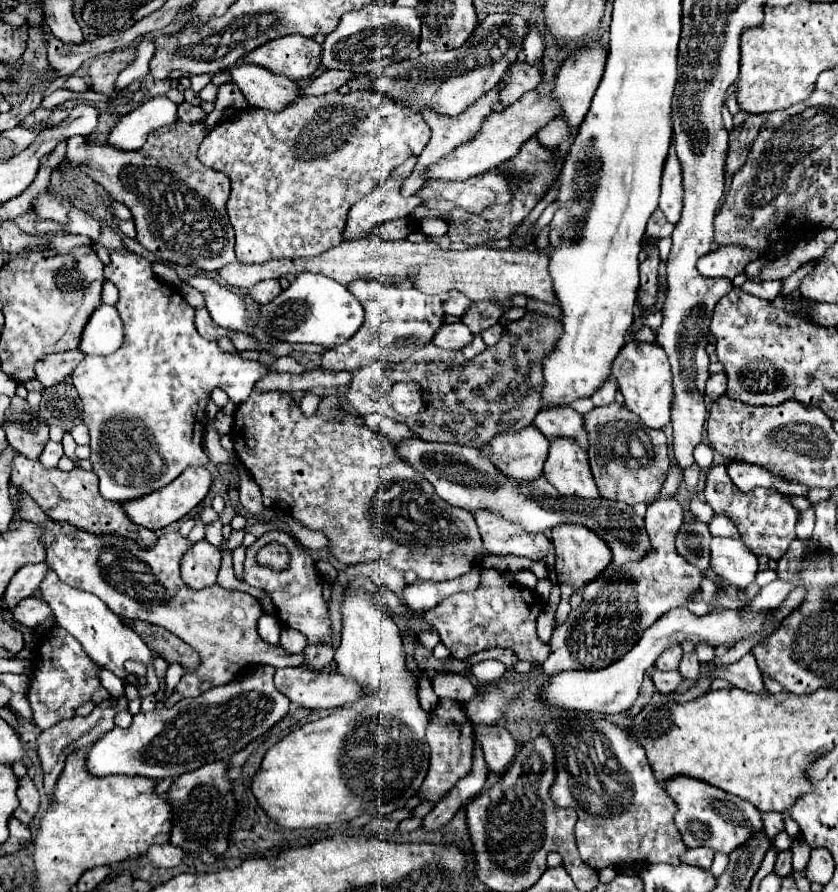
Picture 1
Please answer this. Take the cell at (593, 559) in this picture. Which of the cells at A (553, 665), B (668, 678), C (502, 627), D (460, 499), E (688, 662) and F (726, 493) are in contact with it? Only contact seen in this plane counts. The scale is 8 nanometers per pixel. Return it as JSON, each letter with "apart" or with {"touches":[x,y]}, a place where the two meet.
{"A":{"touches":[598,575]},"B":"apart","C":"apart","D":{"touches":[590,530]},"E":"apart","F":"apart"}

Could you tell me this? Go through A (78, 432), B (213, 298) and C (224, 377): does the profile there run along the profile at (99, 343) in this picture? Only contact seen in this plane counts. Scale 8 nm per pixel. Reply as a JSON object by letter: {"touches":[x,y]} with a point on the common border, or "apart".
{"A":"apart","B":"apart","C":{"touches":[122,337]}}

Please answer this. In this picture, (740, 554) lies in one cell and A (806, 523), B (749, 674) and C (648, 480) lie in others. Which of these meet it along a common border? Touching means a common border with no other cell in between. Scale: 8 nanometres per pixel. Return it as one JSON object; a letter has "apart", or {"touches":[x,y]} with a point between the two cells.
{"A":"apart","B":"apart","C":"apart"}

